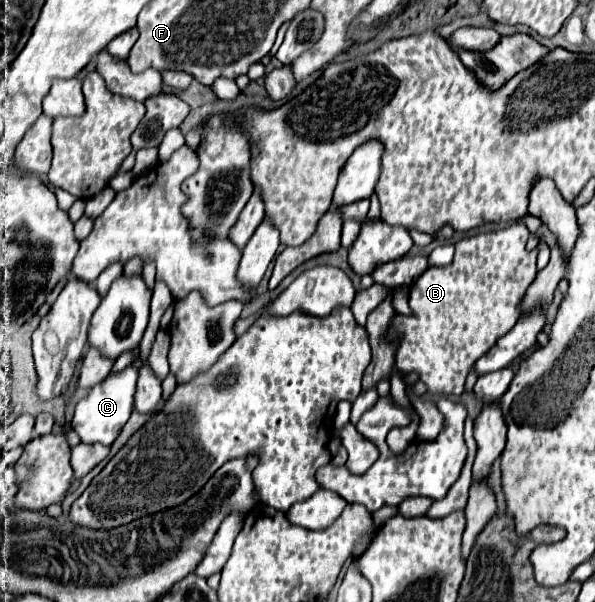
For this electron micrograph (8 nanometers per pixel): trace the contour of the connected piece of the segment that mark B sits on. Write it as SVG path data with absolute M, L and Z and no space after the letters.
M513 224L495 232L481 232L467 236L455 244L455 258L449 266L429 266L411 286L409 306L411 314L395 314L387 338L395 342L395 368L399 372L415 372L431 394L461 396L465 378L475 360L481 358L503 334L507 334L519 320L519 302L527 286L537 276L537 254L527 252L525 244L529 230L523 224Z

